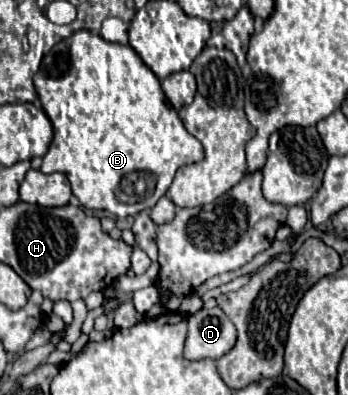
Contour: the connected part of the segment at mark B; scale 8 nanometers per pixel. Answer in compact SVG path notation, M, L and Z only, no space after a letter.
M75 31L71 37L59 41L49 55L43 57L41 61L41 69L35 73L33 77L33 83L35 83L35 89L37 89L37 95L41 99L41 105L43 105L43 111L47 113L47 117L51 119L53 123L53 141L49 145L49 151L45 153L43 157L43 165L41 165L41 171L43 173L53 173L53 171L59 171L59 173L65 173L69 183L71 183L71 189L73 189L73 195L79 199L79 203L87 209L105 209L109 211L111 215L115 217L129 217L129 215L137 215L145 209L151 209L169 189L173 177L175 177L175 171L183 165L191 165L191 163L197 163L203 159L203 145L201 141L197 141L195 137L191 137L191 133L187 133L187 129L183 127L177 111L171 107L171 103L167 101L163 89L161 89L161 83L159 79L155 77L155 73L141 61L141 57L129 47L129 45L121 45L121 43L109 43L105 39L101 39L101 35L97 33L91 33L91 31Z

